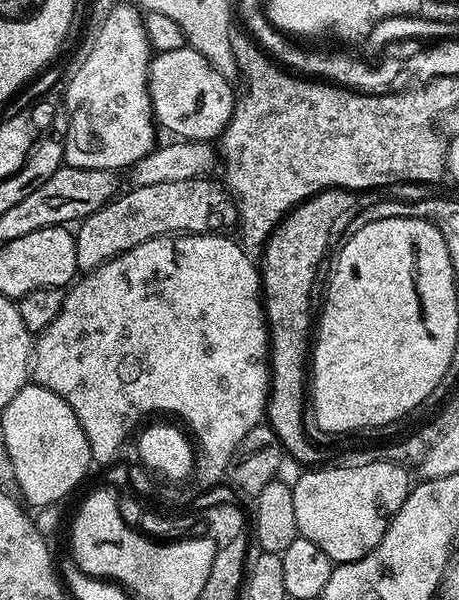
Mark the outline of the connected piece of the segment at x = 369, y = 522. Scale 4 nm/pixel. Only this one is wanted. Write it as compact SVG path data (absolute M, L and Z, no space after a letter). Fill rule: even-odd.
M376 461L372 465L360 465L356 469L340 469L333 465L322 465L317 469L306 469L298 480L293 480L292 506L296 509L296 525L301 538L320 545L324 553L336 565L356 561L364 557L384 537L390 517L398 512L408 497L412 478L401 463Z

